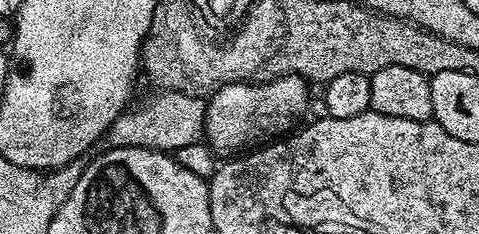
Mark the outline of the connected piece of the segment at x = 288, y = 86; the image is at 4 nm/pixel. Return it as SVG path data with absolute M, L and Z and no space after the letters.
M282 73L270 78L268 81L270 83L261 83L265 81L227 83L216 88L208 96L207 106L205 108L205 129L203 135L214 152L222 153L221 151L233 151L229 153L241 153L250 145L261 145L266 141L276 140L278 136L288 132L294 126L292 123L301 114L305 115L308 112L309 102L311 100L311 92L309 93L310 84L302 79L300 74Z

